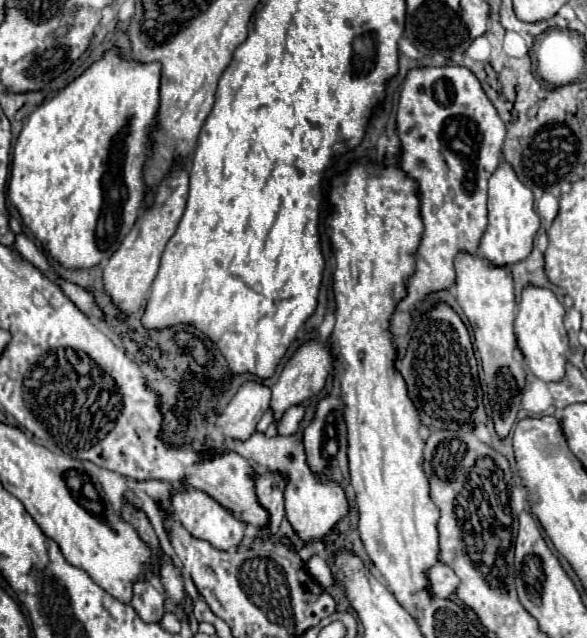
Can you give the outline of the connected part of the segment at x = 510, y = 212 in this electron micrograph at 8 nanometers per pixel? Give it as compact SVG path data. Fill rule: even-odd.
M502 162L502 166L488 180L488 228L482 236L478 254L494 266L518 264L530 256L538 228L540 216L534 210L532 192L516 178L510 164Z

